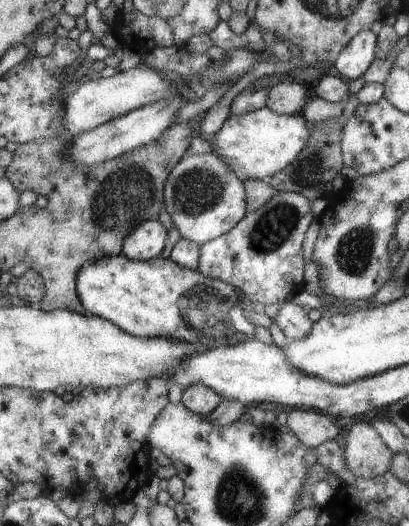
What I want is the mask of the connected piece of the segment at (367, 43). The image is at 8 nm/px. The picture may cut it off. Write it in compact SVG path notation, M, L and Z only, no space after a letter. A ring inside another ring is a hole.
M361 30L341 50L332 65L349 80L361 77L375 59L377 36L371 30Z

